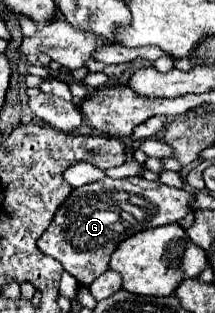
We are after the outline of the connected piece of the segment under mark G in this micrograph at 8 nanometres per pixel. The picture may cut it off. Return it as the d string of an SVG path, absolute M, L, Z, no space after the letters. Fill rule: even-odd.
M104 177L102 181L74 189L66 197L62 207L58 207L50 227L38 239L38 249L58 259L64 271L70 273L80 287L88 287L100 273L108 269L110 255L124 239L150 227L178 223L194 211L194 203L196 197L192 191L168 187L160 181L146 181L144 177ZM120 201L124 201L124 223L116 221L114 217L120 213Z

